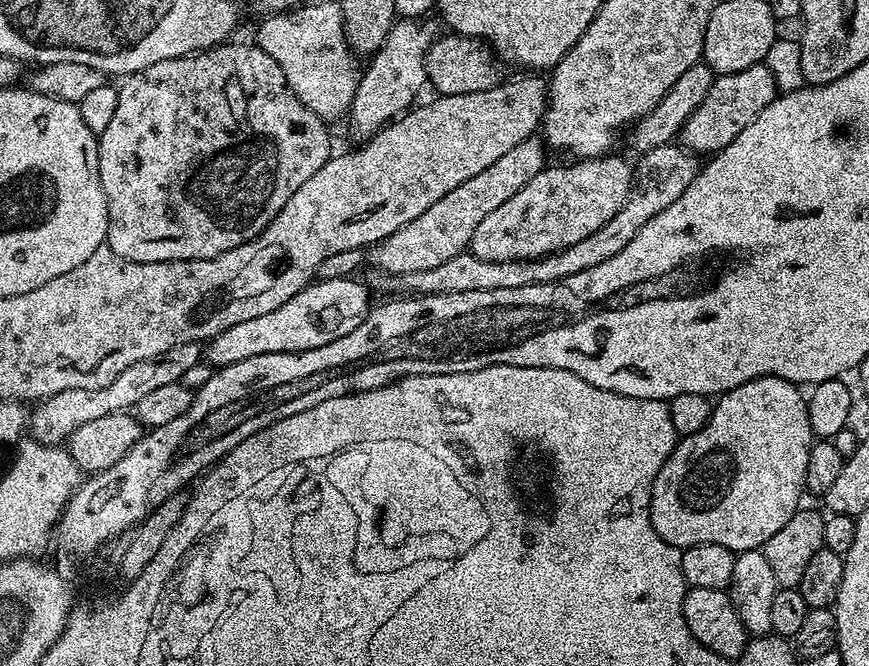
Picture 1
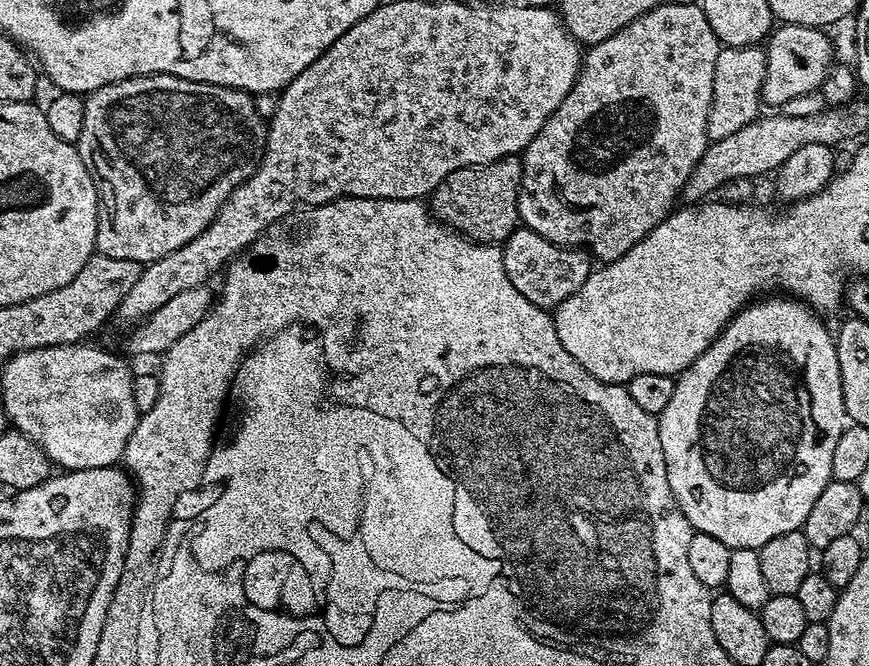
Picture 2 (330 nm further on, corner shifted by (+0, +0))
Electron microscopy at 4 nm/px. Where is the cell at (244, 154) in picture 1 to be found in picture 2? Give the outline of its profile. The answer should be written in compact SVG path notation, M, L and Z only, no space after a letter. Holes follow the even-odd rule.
M163 74L119 80L110 86L102 86L87 93L84 96L84 117L78 147L82 162L88 167L88 172L96 182L96 198L100 202L100 213L96 223L96 252L110 258L126 258L143 266L154 263L158 258L178 250L178 246L186 246L186 242L198 238L198 234L202 234L202 230L206 230L206 226L214 222L218 210L222 210L226 198L230 198L233 190L252 177L264 156L264 145L268 143L268 124L265 117L264 120L260 117L261 109L258 104L256 109L256 104L252 100L255 100L253 93L243 92L237 88L214 86L206 82L190 82L186 78Z

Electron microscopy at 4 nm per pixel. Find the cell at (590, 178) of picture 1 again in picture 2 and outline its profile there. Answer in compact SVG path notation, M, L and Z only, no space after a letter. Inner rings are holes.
M517 226L510 238L502 245L506 278L514 282L514 290L526 298L526 302L534 302L534 306L545 310L555 310L559 304L566 302L582 282L594 270L594 260L583 248L564 248L561 244L542 238L534 230Z

